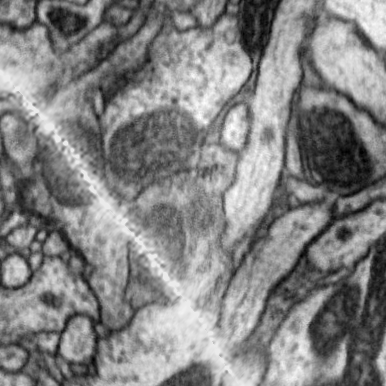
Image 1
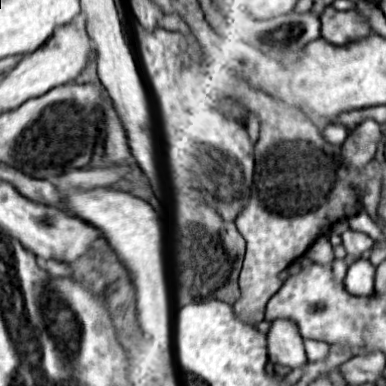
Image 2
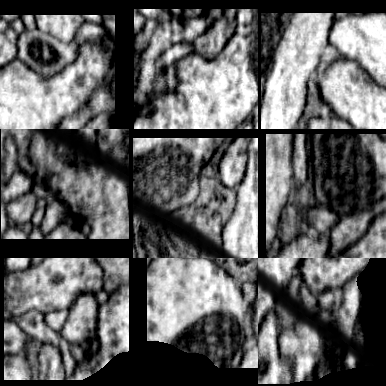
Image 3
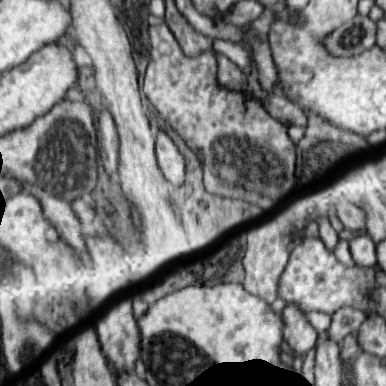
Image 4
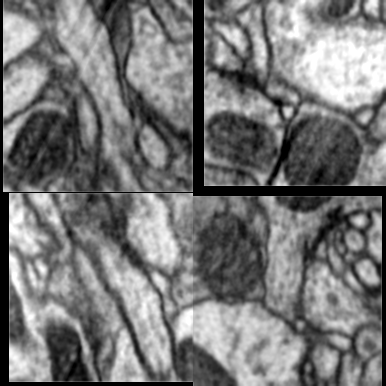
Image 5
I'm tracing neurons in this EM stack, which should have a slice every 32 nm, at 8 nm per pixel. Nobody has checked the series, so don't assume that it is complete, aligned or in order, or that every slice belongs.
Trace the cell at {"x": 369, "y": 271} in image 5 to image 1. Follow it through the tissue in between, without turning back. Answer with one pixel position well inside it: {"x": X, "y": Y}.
{"x": 14, "y": 272}

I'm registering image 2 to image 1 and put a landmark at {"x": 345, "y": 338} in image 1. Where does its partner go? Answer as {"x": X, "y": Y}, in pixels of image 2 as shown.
{"x": 46, "y": 337}

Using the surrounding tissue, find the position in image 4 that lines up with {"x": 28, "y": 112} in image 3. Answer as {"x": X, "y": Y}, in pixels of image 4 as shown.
{"x": 355, "y": 94}

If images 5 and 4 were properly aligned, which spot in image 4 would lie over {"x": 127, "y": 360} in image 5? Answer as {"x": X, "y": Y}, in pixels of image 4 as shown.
{"x": 90, "y": 364}

